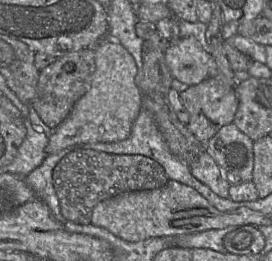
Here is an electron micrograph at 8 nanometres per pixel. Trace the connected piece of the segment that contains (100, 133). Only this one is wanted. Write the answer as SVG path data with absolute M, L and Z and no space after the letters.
M104 38L95 46L95 72L87 92L76 101L66 119L50 135L45 153L50 155L85 143L112 143L128 138L141 110L136 84L138 68L133 56L118 41Z

